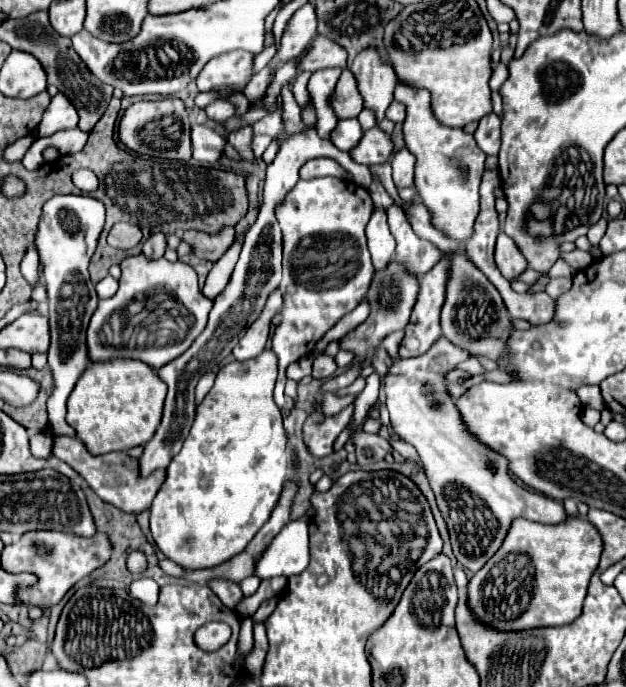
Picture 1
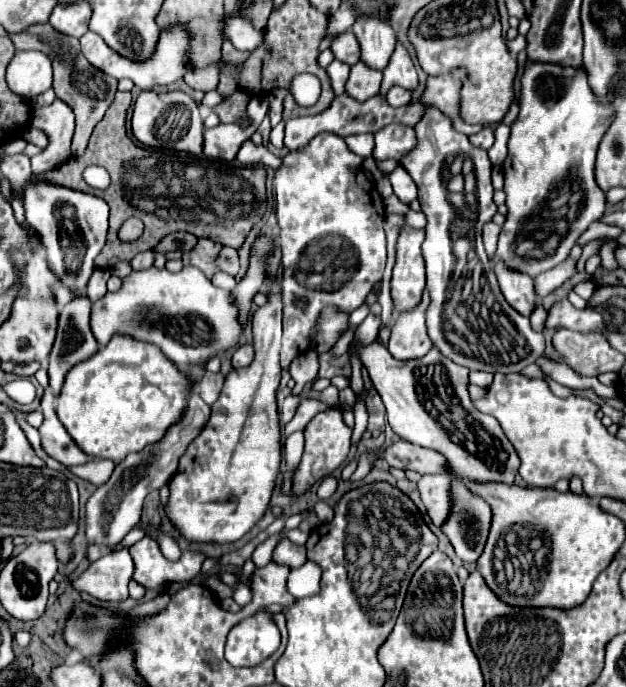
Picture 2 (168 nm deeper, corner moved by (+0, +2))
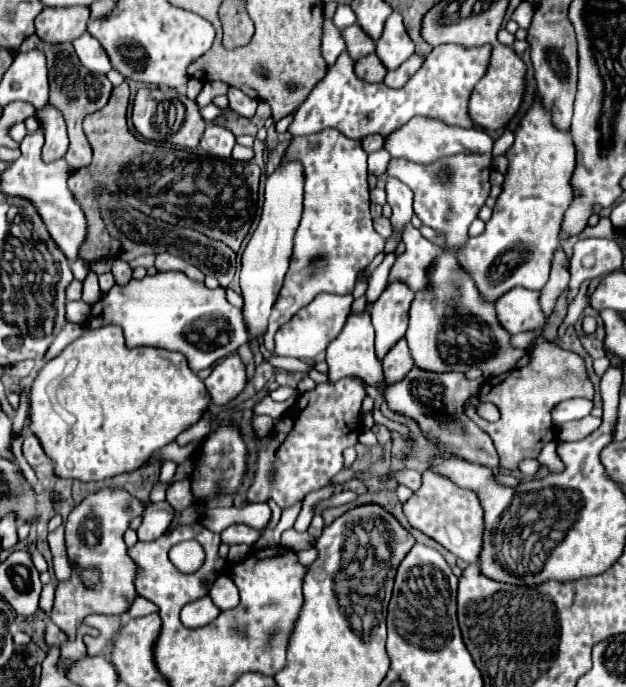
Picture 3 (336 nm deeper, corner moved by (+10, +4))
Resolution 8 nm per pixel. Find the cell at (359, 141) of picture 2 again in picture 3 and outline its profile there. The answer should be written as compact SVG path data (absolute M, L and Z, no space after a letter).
M367 135L365 139L361 139L361 143L363 143L363 149L365 149L365 151L373 153L373 151L379 151L379 149L383 149L385 137L383 137L383 135Z

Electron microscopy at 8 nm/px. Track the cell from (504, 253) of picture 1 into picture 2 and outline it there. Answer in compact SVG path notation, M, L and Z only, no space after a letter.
M503 263L495 265L495 275L499 279L499 287L507 303L521 315L529 317L535 305L533 279L527 277L527 273L511 273L511 269L507 269L507 265Z

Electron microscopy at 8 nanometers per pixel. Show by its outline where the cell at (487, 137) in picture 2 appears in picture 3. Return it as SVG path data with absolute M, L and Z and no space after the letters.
M413 117L409 123L405 123L401 129L393 131L385 139L385 149L391 153L391 157L403 157L413 163L435 163L437 159L449 157L449 155L459 155L459 153L491 153L493 139L479 127L473 129L463 129L463 127L453 127L445 125L439 119L429 119L429 117Z

